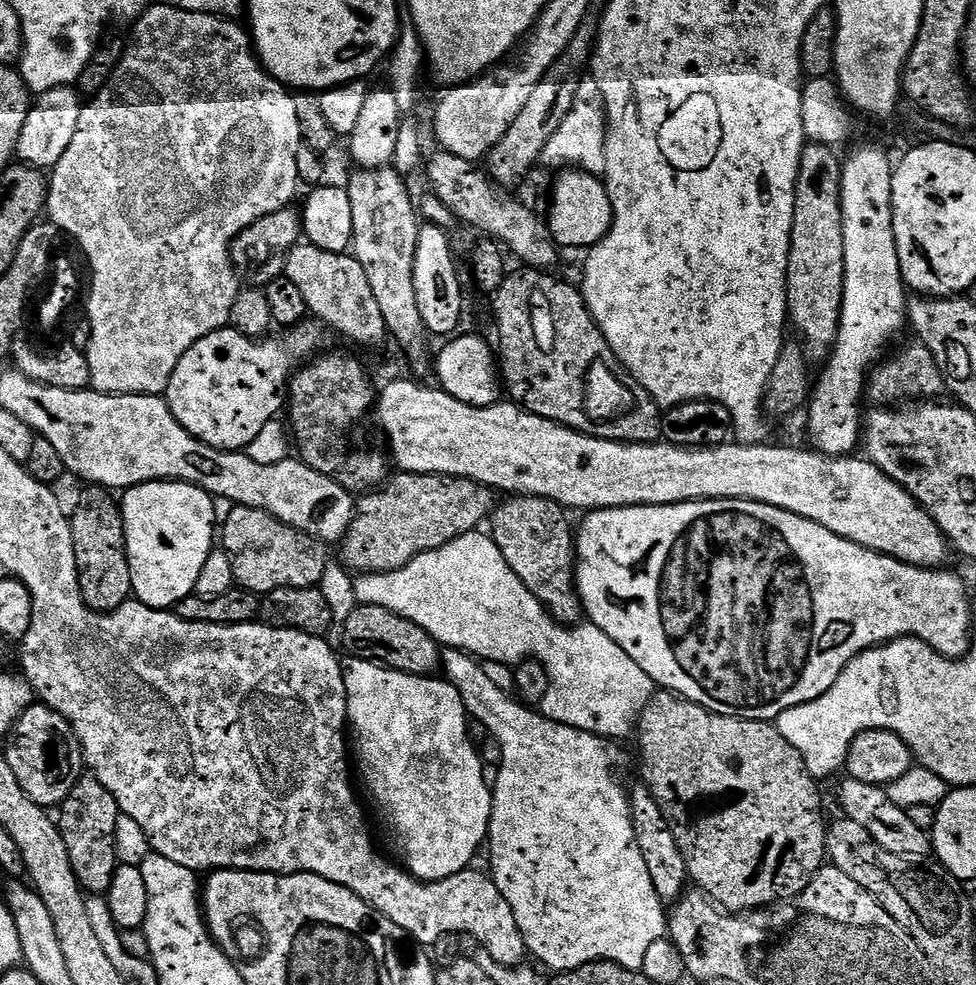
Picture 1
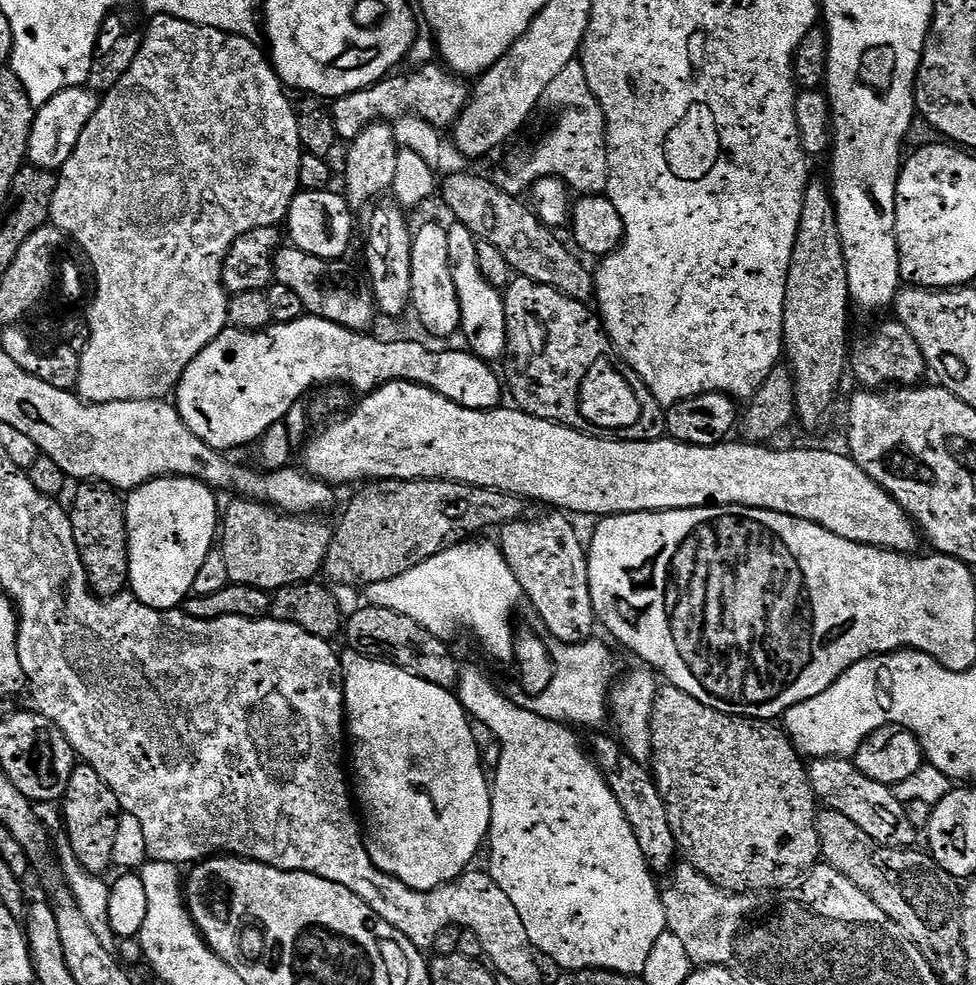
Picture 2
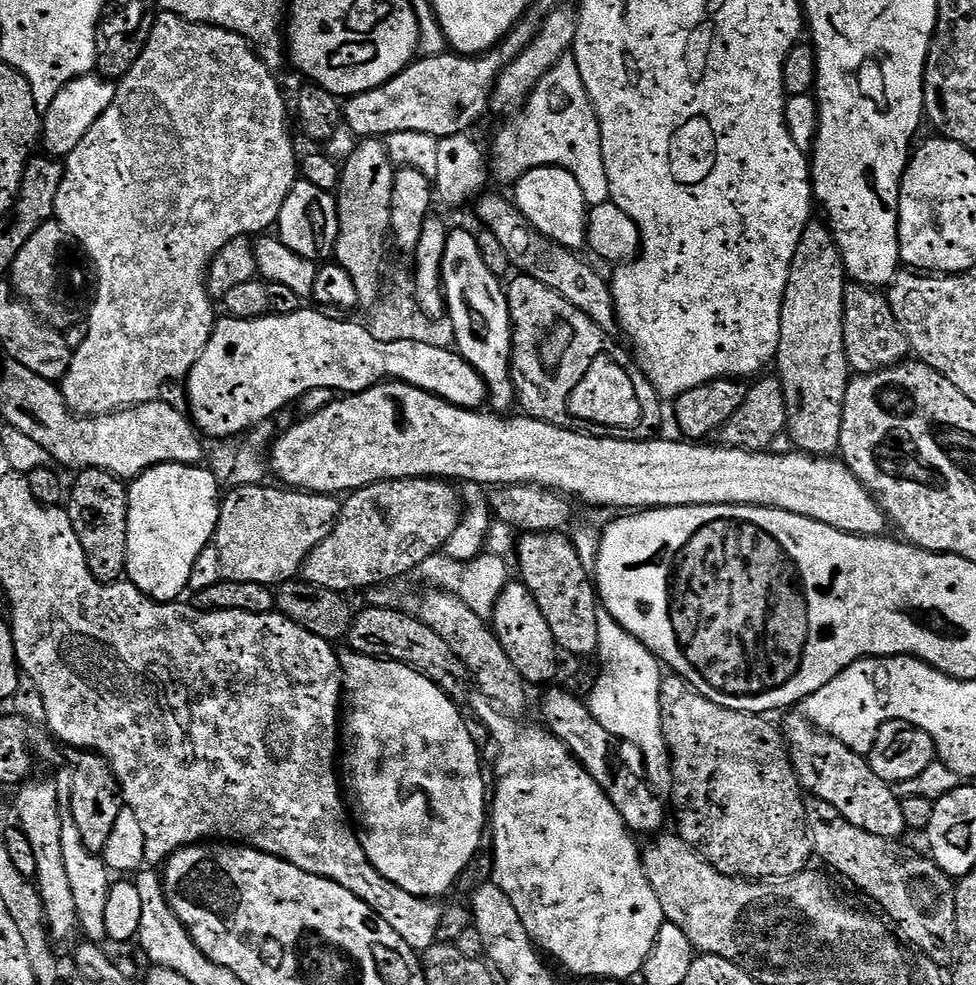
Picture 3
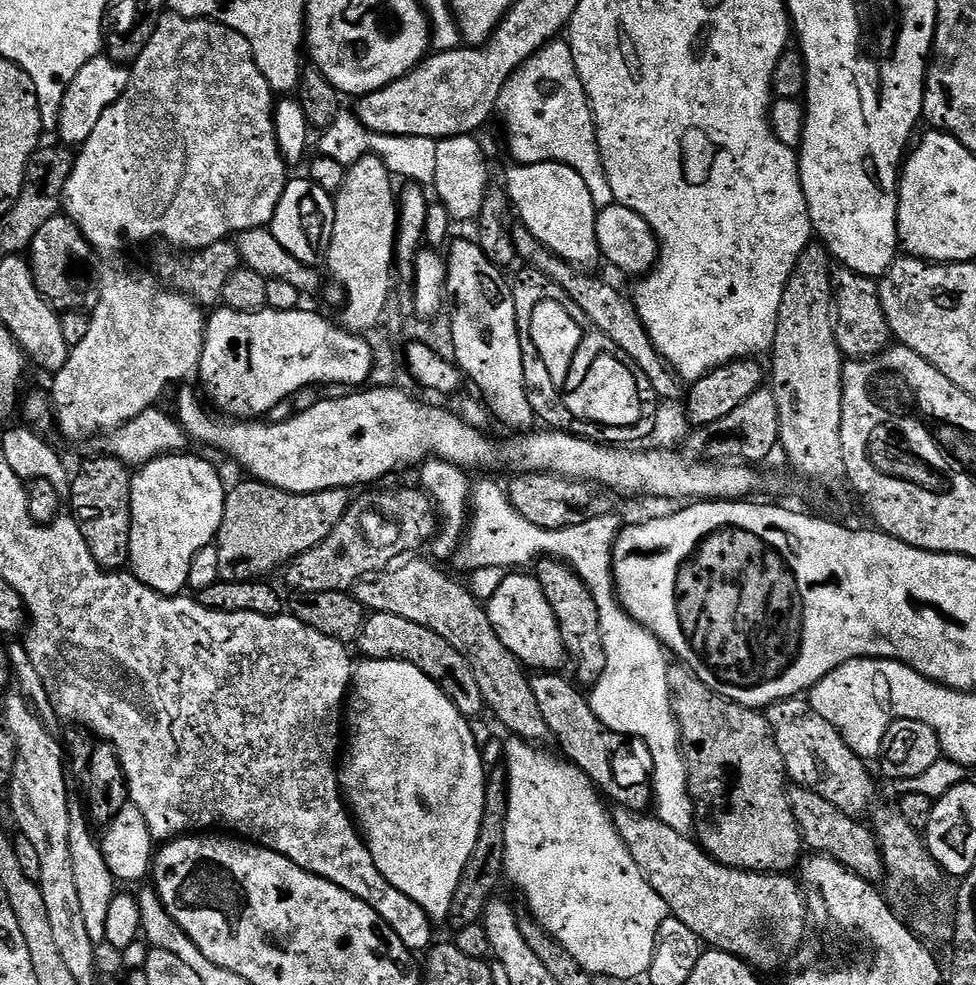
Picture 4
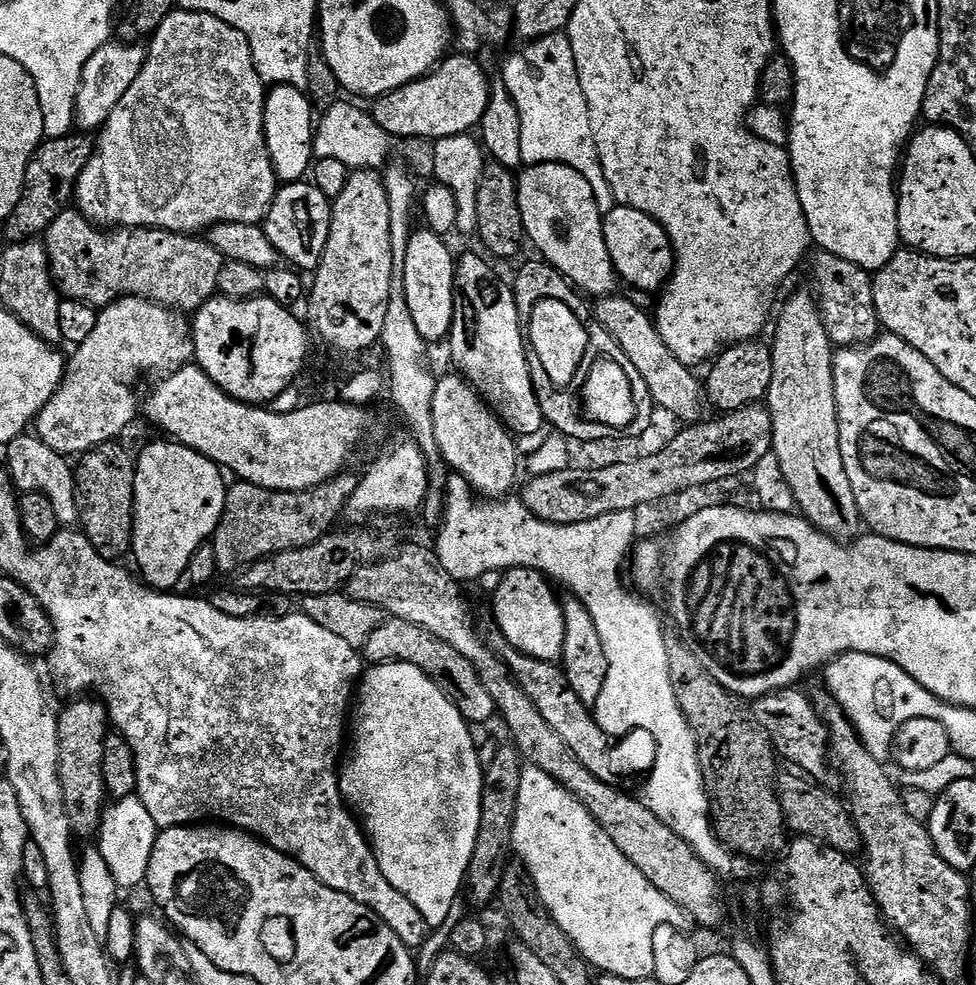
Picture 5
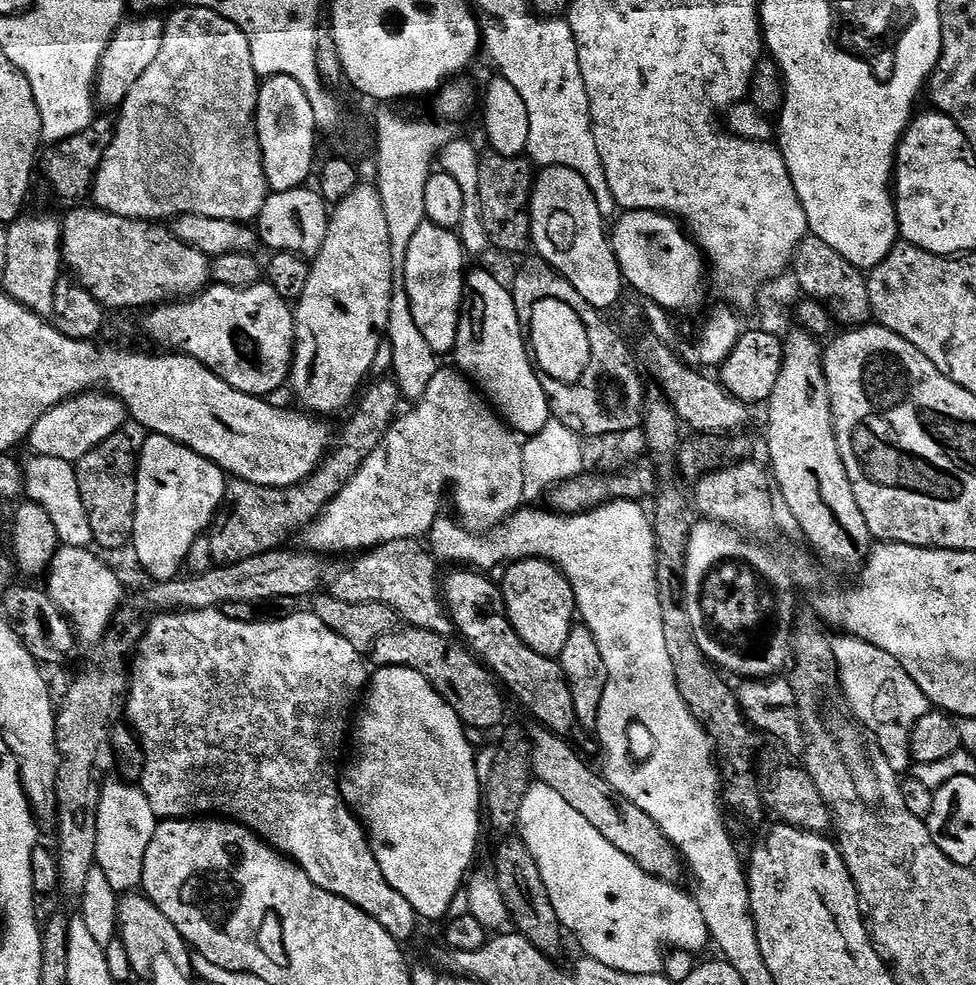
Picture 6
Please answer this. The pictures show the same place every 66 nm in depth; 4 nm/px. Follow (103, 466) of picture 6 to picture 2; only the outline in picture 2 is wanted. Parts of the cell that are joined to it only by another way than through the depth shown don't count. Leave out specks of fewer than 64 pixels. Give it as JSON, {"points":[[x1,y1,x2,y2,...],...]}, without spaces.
{"points":[[101,480,79,485,76,501,70,507,74,542,93,593,101,598,119,596,128,588,128,523,124,517,126,500,117,489]]}

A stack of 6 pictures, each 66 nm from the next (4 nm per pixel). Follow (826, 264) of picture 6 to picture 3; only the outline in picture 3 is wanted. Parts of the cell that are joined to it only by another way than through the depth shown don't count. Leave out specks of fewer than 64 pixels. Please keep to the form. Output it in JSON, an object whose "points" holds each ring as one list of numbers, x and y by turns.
{"points":[[855,282,849,283,844,289,843,342,848,367,857,375,892,368,903,363,912,352,909,339,894,318,887,297,881,291]]}

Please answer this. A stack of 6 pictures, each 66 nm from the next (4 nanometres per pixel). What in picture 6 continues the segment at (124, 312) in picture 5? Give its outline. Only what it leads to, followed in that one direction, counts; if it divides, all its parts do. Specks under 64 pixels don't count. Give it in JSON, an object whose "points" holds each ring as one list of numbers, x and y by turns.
{"points":[[89,390,71,400,63,400,42,414,28,435,26,444,32,447,31,451,37,456,79,462,86,454,90,454,90,450,94,450,94,446,121,431,125,427,124,420,126,409,120,399,104,390]]}

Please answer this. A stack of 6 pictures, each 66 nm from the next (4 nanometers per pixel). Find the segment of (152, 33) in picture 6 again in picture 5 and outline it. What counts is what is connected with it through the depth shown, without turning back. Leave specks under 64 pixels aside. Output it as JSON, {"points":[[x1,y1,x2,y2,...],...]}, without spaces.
{"points":[[109,42,92,55,90,62,86,62,76,99,76,124,84,127,81,129,85,133,103,129,112,111,122,102,126,90,134,86,134,78,138,78,146,55,145,49,140,47,136,42]]}

